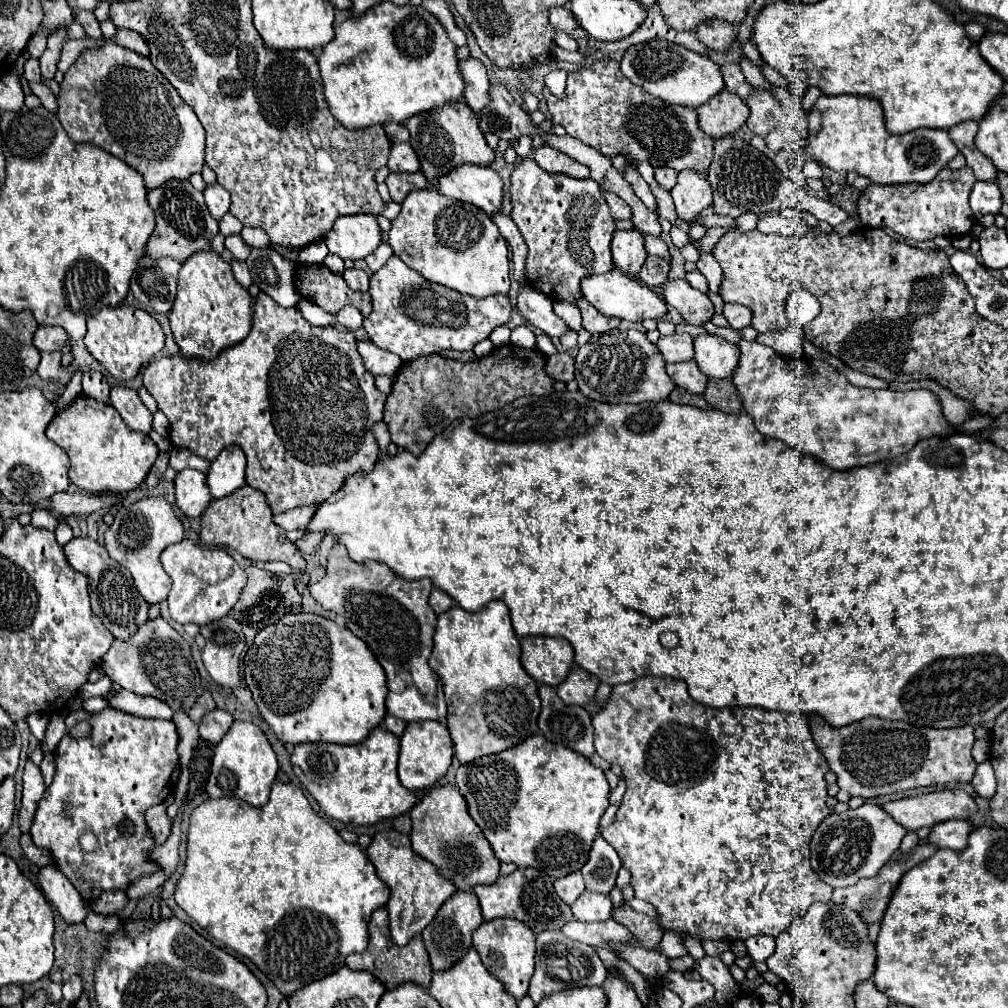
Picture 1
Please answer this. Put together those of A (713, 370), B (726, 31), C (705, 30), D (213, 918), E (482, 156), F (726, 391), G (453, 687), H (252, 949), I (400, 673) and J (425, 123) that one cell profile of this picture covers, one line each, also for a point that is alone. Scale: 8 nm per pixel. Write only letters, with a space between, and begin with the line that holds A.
A
B C
D H
E J
F
G
I

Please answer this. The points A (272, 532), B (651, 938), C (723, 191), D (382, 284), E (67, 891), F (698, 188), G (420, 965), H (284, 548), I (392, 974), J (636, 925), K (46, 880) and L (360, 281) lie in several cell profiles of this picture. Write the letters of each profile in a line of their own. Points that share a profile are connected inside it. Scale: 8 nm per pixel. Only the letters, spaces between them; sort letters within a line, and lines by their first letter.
A H
B J
C
D
E K
F
G I
L

